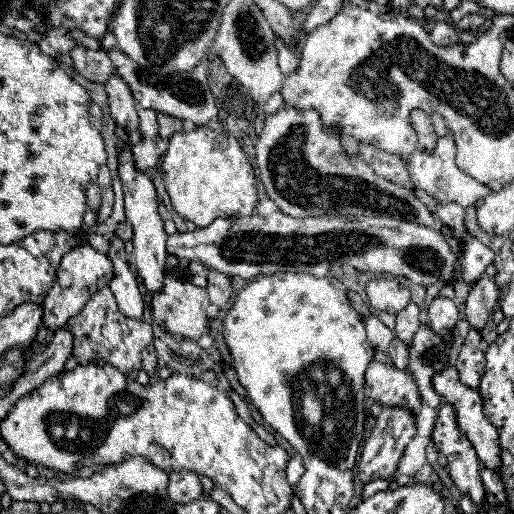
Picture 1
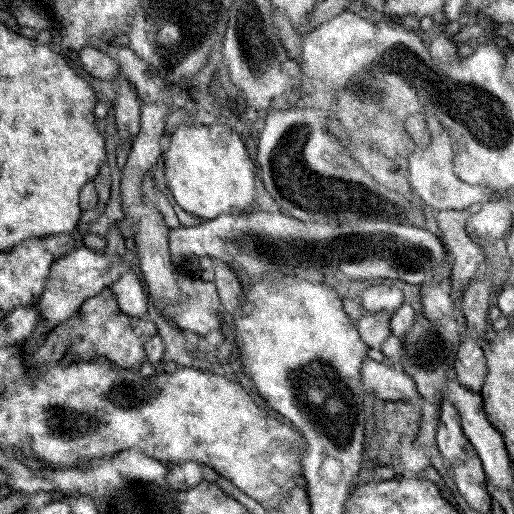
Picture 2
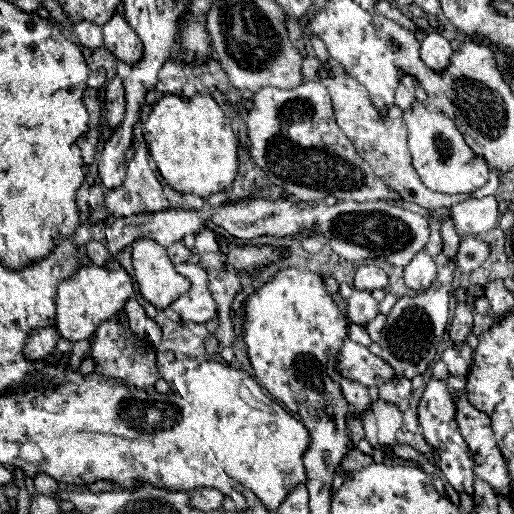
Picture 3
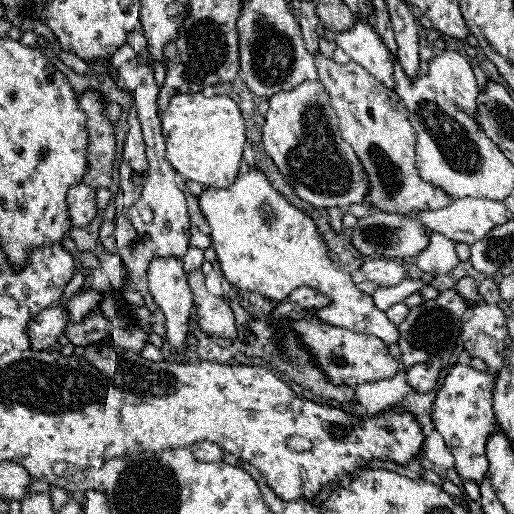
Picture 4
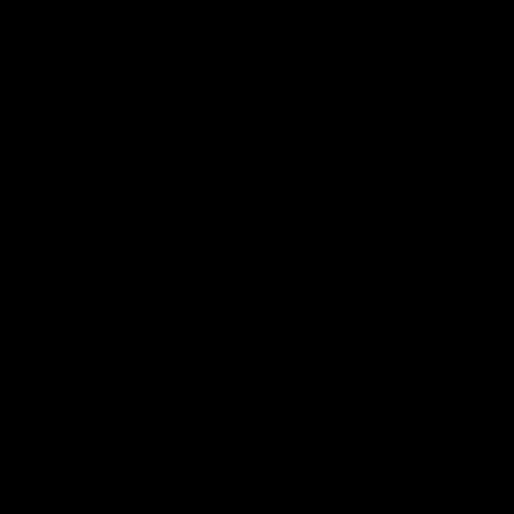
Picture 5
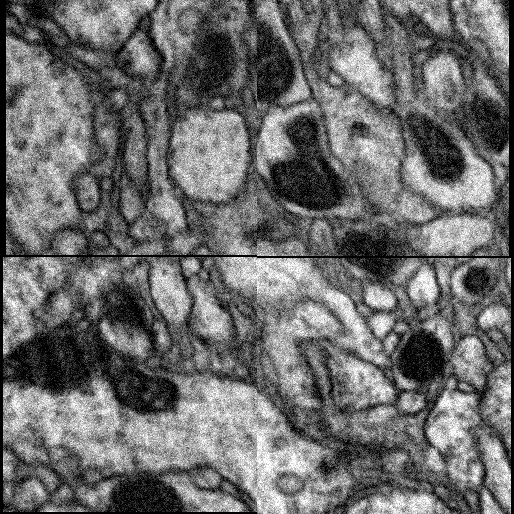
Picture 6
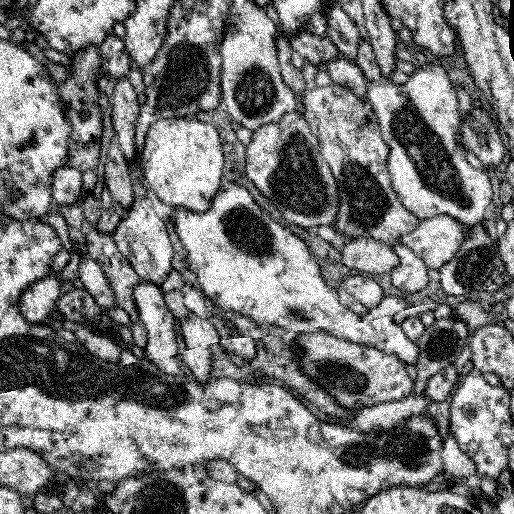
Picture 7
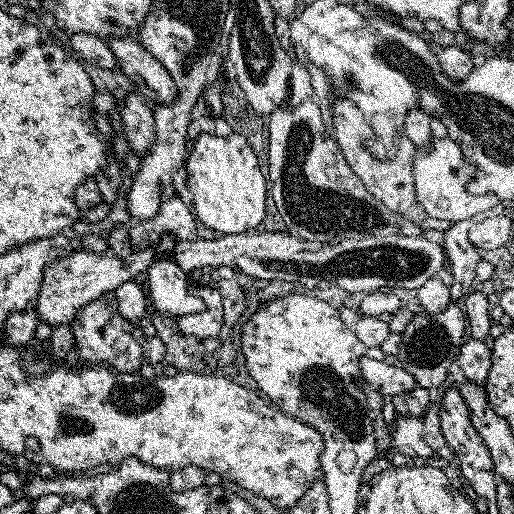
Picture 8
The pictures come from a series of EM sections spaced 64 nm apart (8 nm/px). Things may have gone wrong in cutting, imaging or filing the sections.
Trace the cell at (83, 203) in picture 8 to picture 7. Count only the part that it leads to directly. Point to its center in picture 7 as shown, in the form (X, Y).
(67, 181)

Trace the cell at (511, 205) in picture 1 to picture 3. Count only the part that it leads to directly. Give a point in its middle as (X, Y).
(473, 217)

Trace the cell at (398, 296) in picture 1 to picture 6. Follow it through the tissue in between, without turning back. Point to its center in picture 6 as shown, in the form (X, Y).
(378, 297)

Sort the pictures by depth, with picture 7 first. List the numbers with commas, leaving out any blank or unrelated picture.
7, 4, 6, 3, 8, 2, 1

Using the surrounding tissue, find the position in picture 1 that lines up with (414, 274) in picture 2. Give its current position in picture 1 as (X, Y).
(419, 273)

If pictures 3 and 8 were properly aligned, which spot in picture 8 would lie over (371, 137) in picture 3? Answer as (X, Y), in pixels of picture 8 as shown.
(376, 169)

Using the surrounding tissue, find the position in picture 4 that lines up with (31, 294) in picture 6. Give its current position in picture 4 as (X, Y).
(9, 319)

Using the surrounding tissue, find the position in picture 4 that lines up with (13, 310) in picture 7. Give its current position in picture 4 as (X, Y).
(24, 335)

